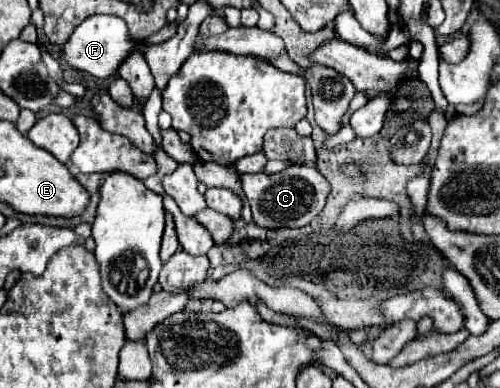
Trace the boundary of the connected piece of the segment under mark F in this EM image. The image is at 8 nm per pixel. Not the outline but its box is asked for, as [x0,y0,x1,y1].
[63,16,153,78]

